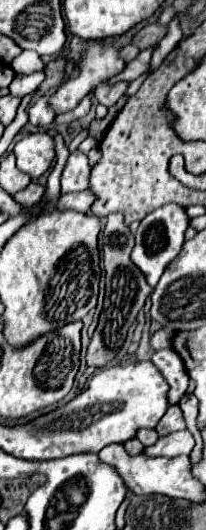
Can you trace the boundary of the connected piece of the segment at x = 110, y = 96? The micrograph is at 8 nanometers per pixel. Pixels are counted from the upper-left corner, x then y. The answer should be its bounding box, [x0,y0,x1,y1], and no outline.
[94,83,128,107]

